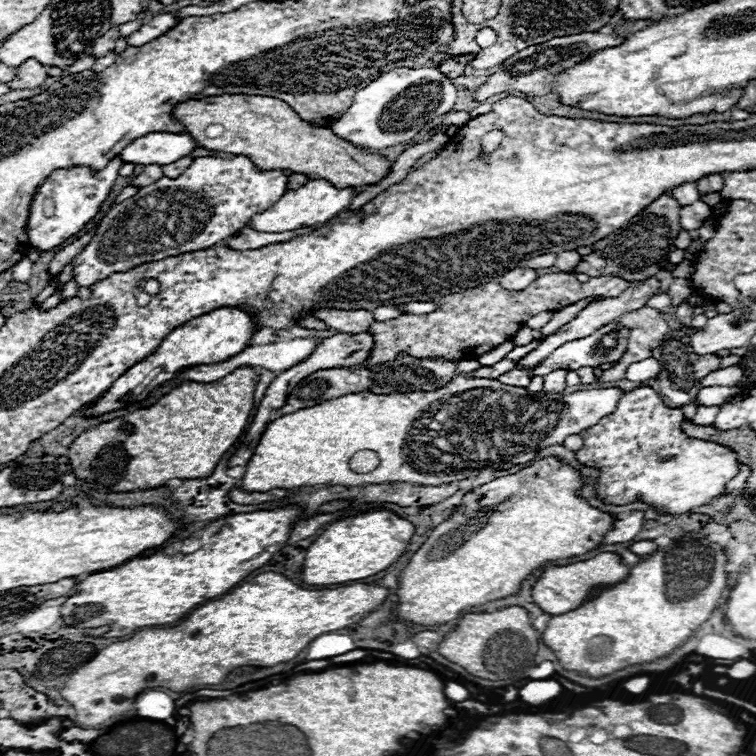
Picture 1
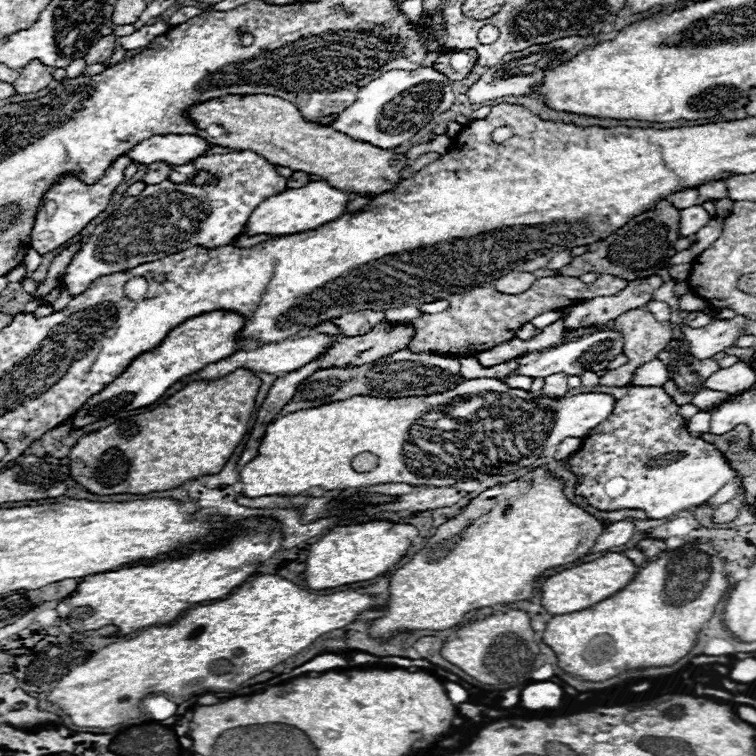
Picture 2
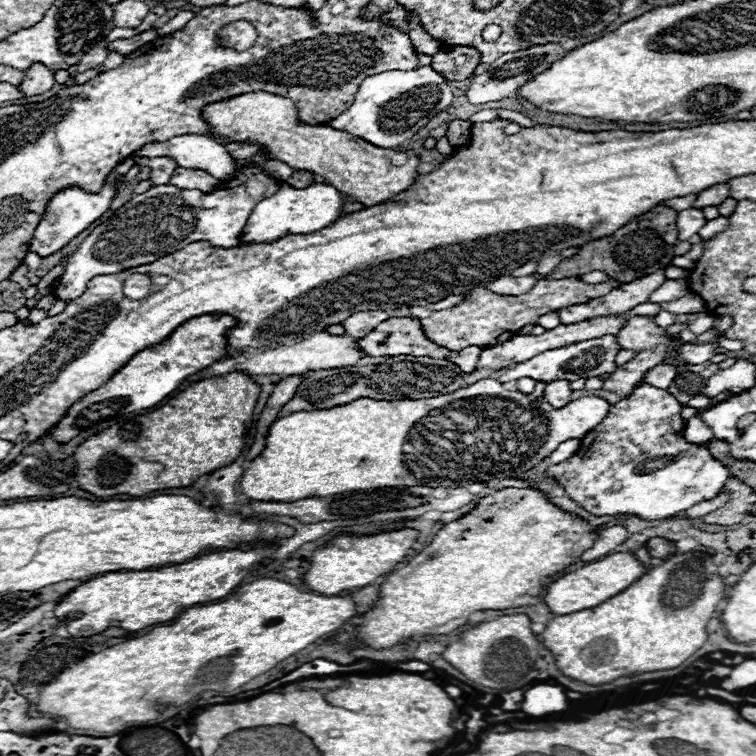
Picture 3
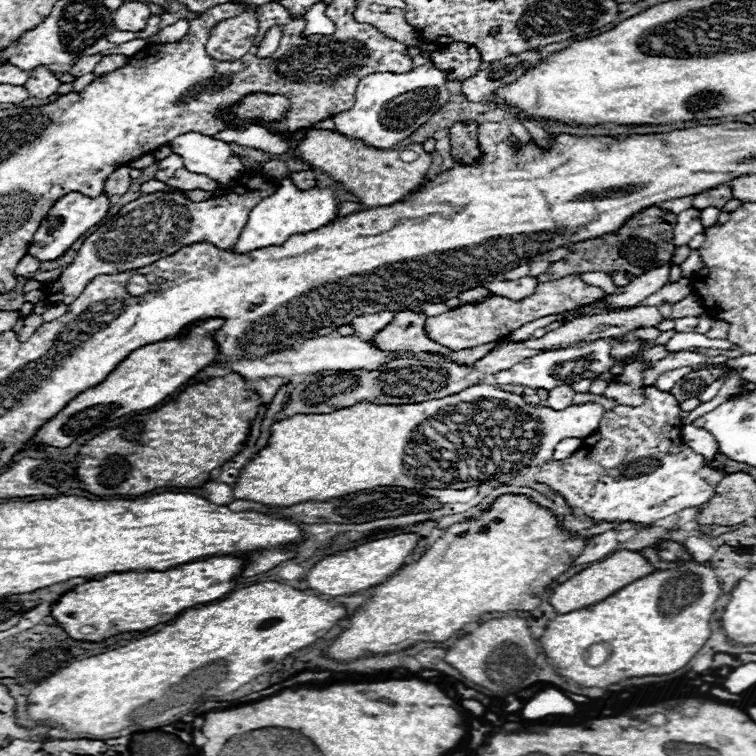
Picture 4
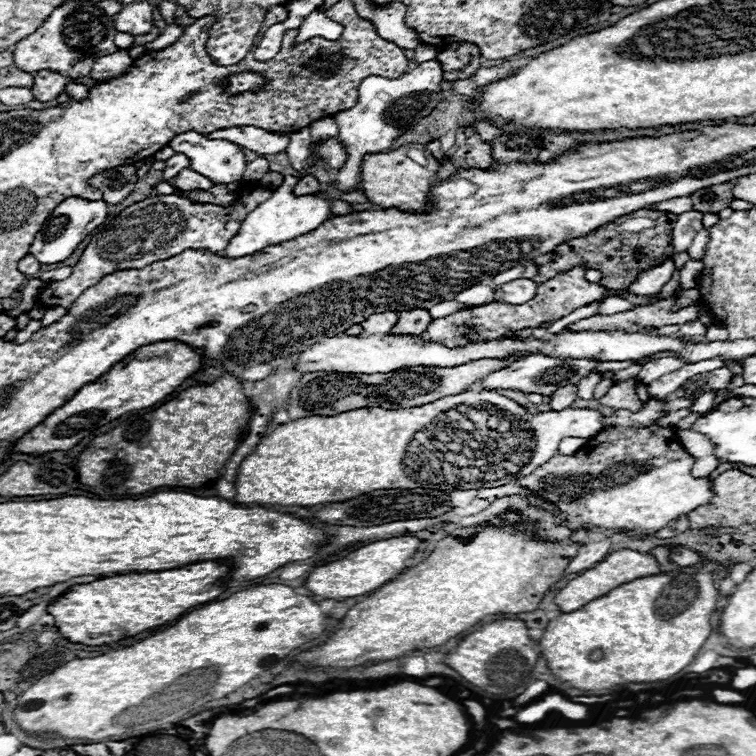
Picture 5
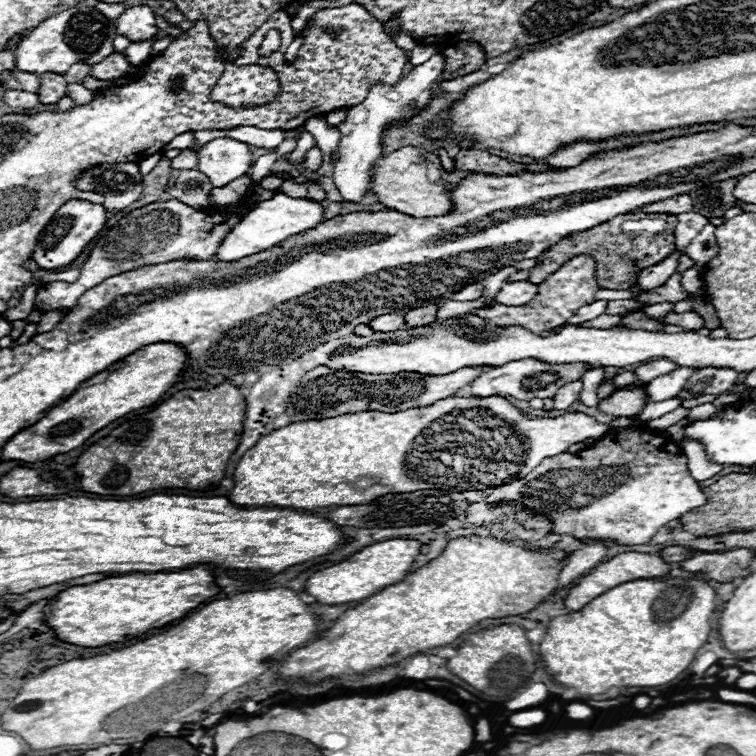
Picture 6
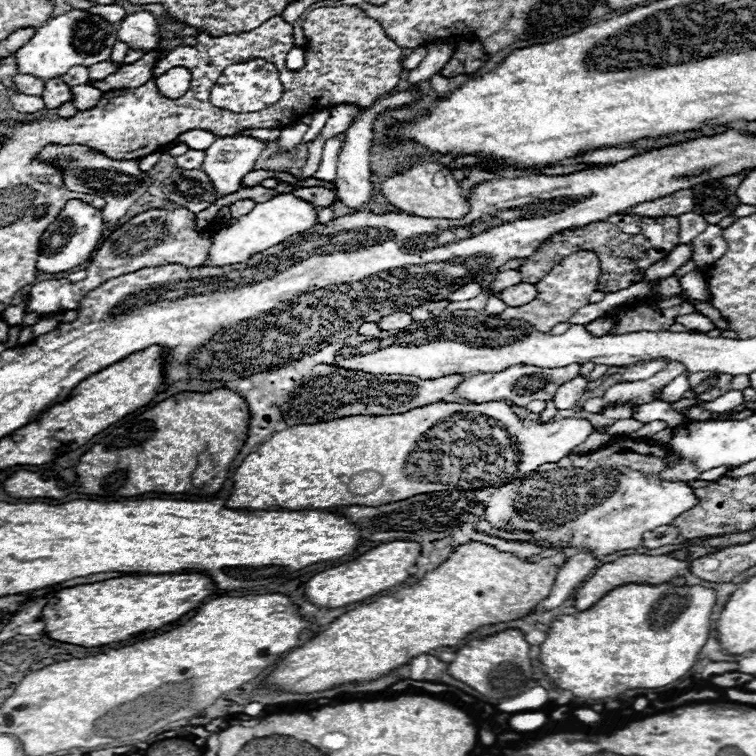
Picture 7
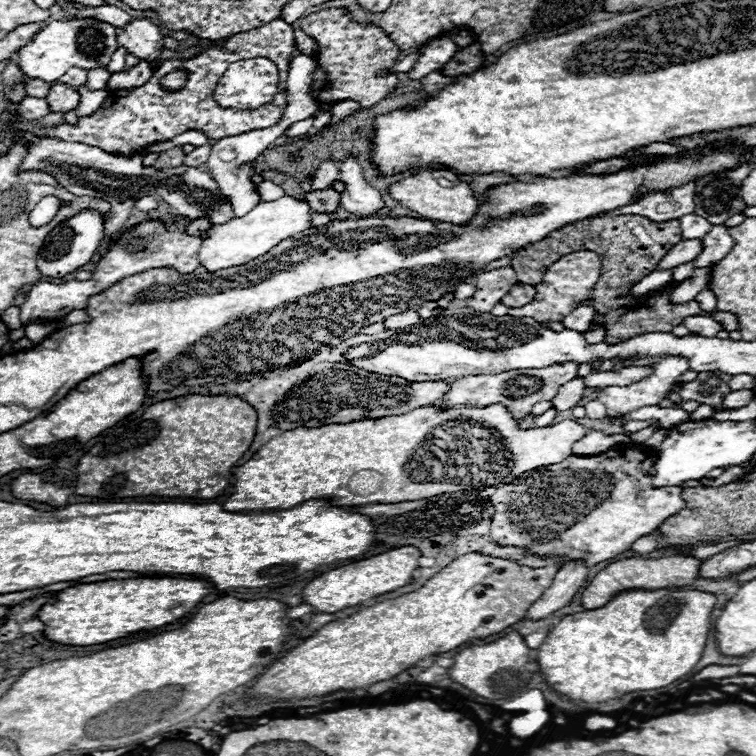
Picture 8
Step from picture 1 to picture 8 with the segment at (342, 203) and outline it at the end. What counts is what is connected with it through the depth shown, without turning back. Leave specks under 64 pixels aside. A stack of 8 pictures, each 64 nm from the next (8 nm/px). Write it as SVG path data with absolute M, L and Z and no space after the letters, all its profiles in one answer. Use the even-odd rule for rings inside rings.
M282 196L274 202L260 202L252 212L248 212L242 218L234 218L226 224L212 226L202 236L200 246L200 262L208 272L216 272L230 266L246 264L262 254L266 254L270 248L274 248L278 242L296 236L298 232L304 232L312 226L312 210L308 202L296 200L292 196Z

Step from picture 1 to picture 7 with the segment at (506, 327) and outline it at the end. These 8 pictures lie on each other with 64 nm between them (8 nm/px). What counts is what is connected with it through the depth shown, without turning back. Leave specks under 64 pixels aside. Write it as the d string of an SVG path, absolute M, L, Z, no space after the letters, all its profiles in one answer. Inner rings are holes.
M576 252L568 258L564 258L560 264L556 264L538 284L538 296L520 306L520 308L506 308L504 312L496 314L494 318L504 318L504 320L512 320L512 318L520 318L524 322L528 322L530 326L534 326L540 332L548 332L552 326L566 322L578 308L590 304L590 294L598 288L598 276L600 276L600 262L598 256L594 252Z

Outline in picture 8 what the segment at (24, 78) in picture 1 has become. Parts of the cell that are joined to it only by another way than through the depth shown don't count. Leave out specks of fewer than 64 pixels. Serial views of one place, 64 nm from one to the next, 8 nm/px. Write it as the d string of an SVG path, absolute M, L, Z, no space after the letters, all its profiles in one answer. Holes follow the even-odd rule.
M54 82L46 100L50 102L48 106L54 112L68 112L68 110L76 110L76 106L80 102L80 94L72 86L66 86L62 82Z

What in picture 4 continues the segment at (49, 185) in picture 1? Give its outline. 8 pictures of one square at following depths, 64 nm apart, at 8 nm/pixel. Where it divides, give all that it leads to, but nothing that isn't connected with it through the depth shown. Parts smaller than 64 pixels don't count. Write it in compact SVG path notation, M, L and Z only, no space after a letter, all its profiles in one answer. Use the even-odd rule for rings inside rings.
M68 192L64 194L64 198L58 198L54 202L54 206L50 208L48 216L40 222L32 242L30 242L30 254L34 258L42 260L54 260L58 256L62 256L88 228L92 228L94 224L98 224L106 212L110 208L110 198L108 194L100 194L100 198L88 198L80 192Z

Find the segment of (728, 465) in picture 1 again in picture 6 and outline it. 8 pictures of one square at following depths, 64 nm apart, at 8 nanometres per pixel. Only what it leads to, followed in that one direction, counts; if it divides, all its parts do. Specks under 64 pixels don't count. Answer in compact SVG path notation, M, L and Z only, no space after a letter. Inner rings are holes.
M632 416L632 420L632 426L610 430L576 454L564 452L544 460L526 478L496 488L488 502L510 498L540 510L552 518L552 532L558 534L596 536L602 542L616 540L618 544L650 542L658 528L706 504L708 498L690 476L682 448L666 432L650 430L638 416Z

